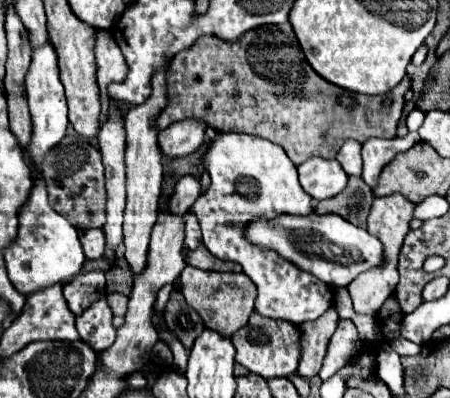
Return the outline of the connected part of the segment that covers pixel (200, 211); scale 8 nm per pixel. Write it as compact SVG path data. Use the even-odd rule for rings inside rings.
M217 133L203 153L203 165L211 177L209 193L201 195L189 211L199 221L203 245L209 253L221 261L233 261L243 267L243 273L251 277L259 291L255 311L263 317L283 319L295 325L321 317L333 303L331 287L279 257L273 249L257 247L245 239L245 227L255 219L273 219L281 213L313 213L313 199L303 191L303 187L299 187L295 165L283 147L253 135Z

